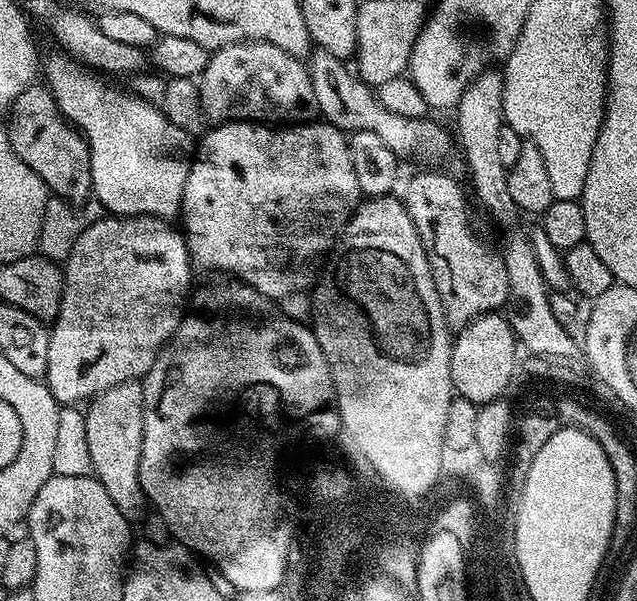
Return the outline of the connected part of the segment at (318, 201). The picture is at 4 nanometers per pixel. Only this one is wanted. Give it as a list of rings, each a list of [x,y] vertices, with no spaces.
[[[218,122],[211,128],[214,129],[203,138],[202,145],[199,148],[197,145],[193,153],[188,182],[184,182],[180,221],[182,220],[181,227],[184,229],[186,249],[190,251],[191,261],[197,267],[199,264],[210,272],[226,272],[222,274],[252,286],[261,296],[266,296],[272,302],[281,302],[288,294],[307,291],[315,283],[323,267],[324,257],[335,247],[340,233],[363,199],[360,182],[356,182],[356,166],[352,166],[347,133],[325,122],[307,122],[289,126],[271,126],[261,122]]]

